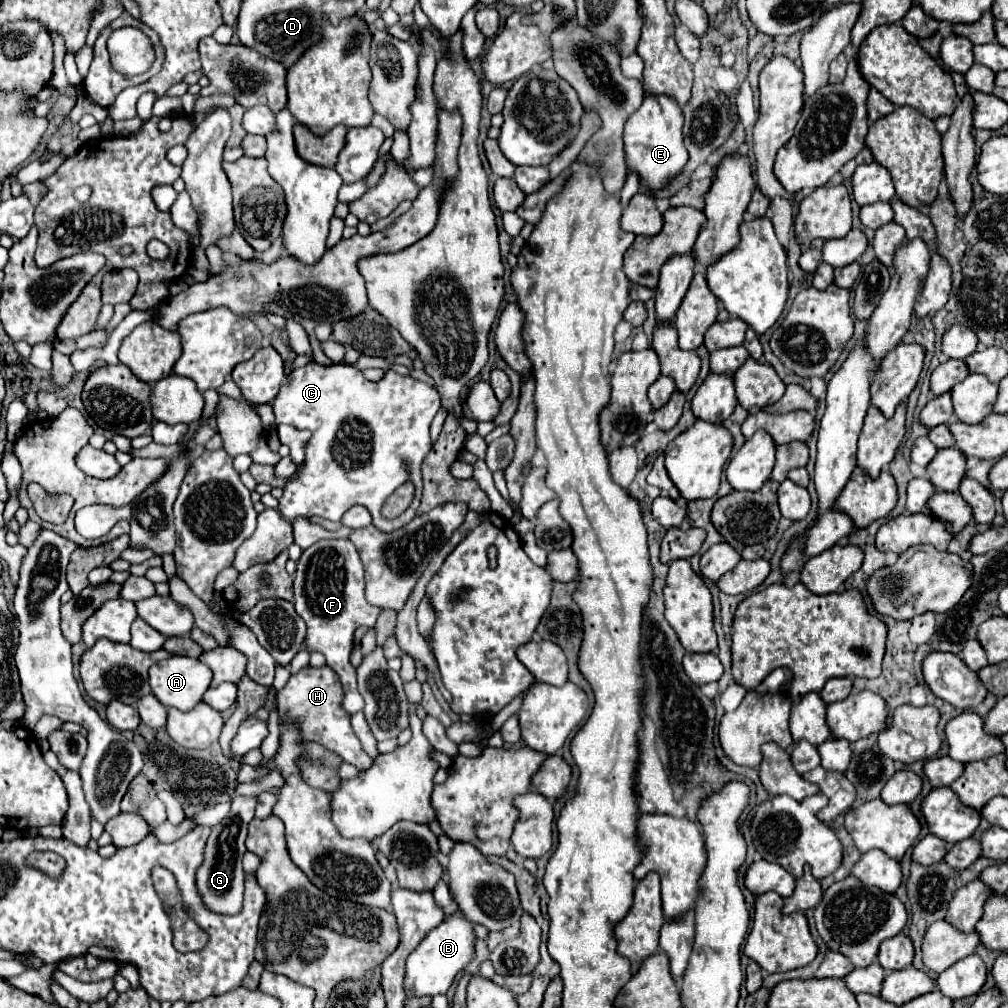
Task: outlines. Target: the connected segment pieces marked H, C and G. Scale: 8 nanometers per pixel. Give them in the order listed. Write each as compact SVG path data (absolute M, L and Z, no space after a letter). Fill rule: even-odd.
M305 667L297 675L291 675L287 685L277 693L277 715L281 719L283 717L295 719L301 735L307 741L321 743L325 749L337 753L343 761L363 771L365 767L371 767L373 759L361 749L361 743L349 723L351 715L345 713L341 707L341 695L343 691L337 681L337 675L329 667L321 667L321 669Z
M311 361L309 365L295 369L291 375L283 379L283 387L277 393L273 401L277 423L293 425L297 429L309 429L313 435L305 449L305 469L301 471L301 477L287 483L283 489L283 497L279 499L279 513L287 523L295 523L295 519L311 519L311 517L323 517L329 521L339 521L343 513L353 505L363 505L373 515L373 525L379 531L391 533L395 529L401 529L415 517L419 507L419 493L423 487L421 479L421 463L425 455L431 451L431 435L429 425L435 417L435 413L441 407L439 393L429 387L427 383L415 381L411 377L403 377L395 371L387 371L381 381L367 381L363 373L355 367L335 363L331 367L317 365ZM405 463L411 463L411 473L405 471ZM407 479L415 483L415 499L411 507L397 519L387 521L381 517L381 505L383 501Z
M237 795L231 801L231 813L213 827L207 847L205 847L205 861L197 871L197 887L199 893L205 901L205 905L211 911L217 913L239 913L241 911L241 901L243 901L243 867L241 867L241 857L245 853L245 837L247 837L247 823L253 819L257 805L255 795Z

